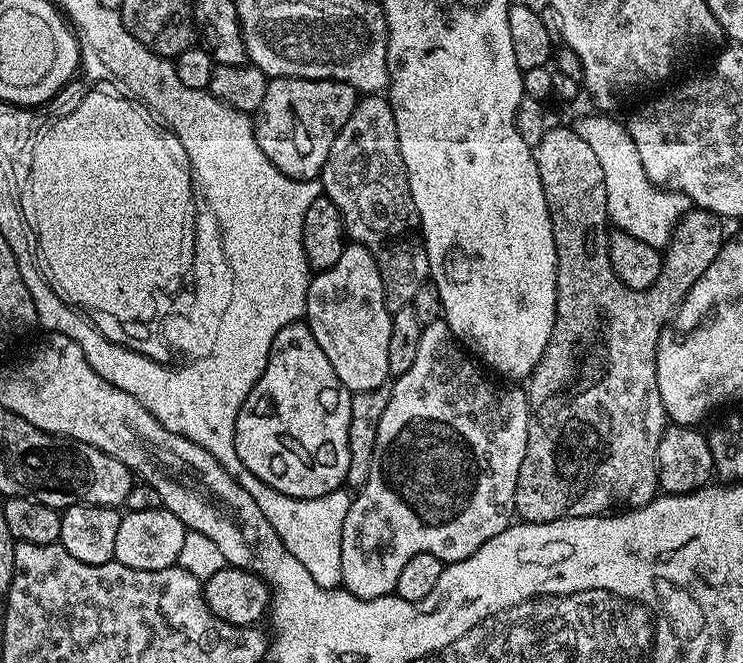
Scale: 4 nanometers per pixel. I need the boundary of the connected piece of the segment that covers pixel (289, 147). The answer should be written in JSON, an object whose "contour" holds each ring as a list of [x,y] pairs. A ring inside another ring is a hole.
{"contour":[[[297,76],[269,79],[266,98],[254,113],[252,129],[262,154],[295,180],[314,180],[326,166],[330,146],[338,138],[338,130],[346,126],[346,118],[354,114],[358,99],[355,88],[341,80],[311,80]]]}

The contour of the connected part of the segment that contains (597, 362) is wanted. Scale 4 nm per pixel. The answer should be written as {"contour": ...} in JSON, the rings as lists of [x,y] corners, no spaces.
{"contour":[[[552,126],[534,151],[554,230],[556,321],[550,342],[526,384],[531,419],[526,458],[522,458],[522,470],[518,470],[515,515],[529,524],[549,524],[566,518],[641,508],[656,499],[660,482],[656,473],[658,442],[662,442],[666,427],[656,373],[658,338],[694,282],[718,258],[726,235],[720,225],[721,217],[693,207],[692,212],[681,218],[677,228],[675,225],[663,249],[664,265],[658,282],[646,290],[630,290],[610,266],[606,182],[594,150],[571,127]]]}

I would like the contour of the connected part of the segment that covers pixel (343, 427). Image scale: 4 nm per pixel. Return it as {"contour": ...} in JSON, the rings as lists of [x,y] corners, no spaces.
{"contour":[[[307,323],[287,324],[274,338],[266,362],[266,370],[254,382],[254,390],[242,402],[236,419],[236,453],[242,458],[242,466],[250,470],[266,486],[287,496],[289,501],[322,498],[331,492],[341,491],[348,479],[350,466],[350,402],[352,393],[334,374],[330,358],[314,342],[314,334]]]}

